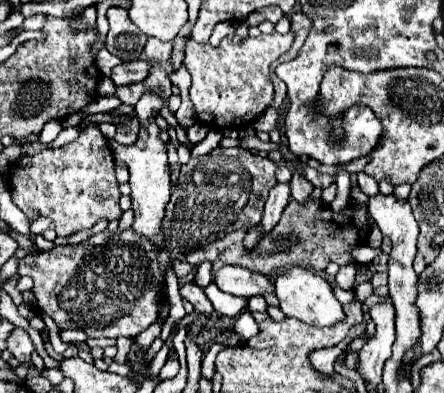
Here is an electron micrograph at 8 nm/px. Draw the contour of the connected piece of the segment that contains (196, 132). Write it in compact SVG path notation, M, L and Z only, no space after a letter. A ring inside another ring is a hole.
M196 122L194 126L190 126L188 128L188 140L192 142L192 144L196 144L196 142L200 142L206 134L208 134L208 130L210 130L210 126L206 126L206 124L200 124L200 122Z

